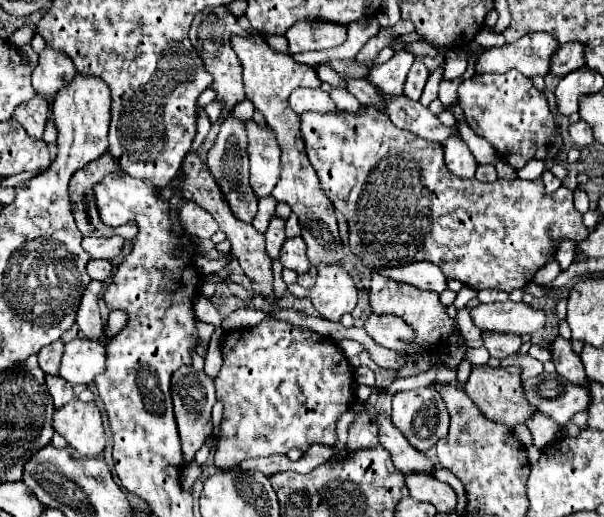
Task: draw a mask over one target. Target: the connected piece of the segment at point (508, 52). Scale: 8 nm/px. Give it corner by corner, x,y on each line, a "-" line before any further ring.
536,32
530,36
522,36
512,44
504,44
500,48
488,48
478,64
476,72
508,72
516,68
526,78
546,76
550,72
550,56
560,48
554,36
546,32

